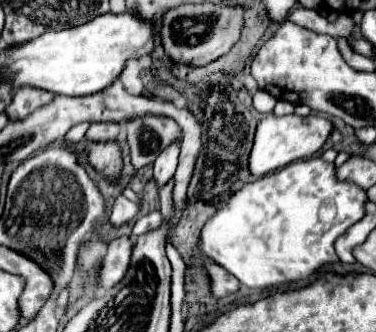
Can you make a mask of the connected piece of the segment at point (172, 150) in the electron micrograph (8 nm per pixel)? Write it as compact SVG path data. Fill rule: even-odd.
M173 141L157 159L155 159L155 167L153 167L153 177L157 181L159 187L163 187L177 169L177 157L179 157L179 141Z

